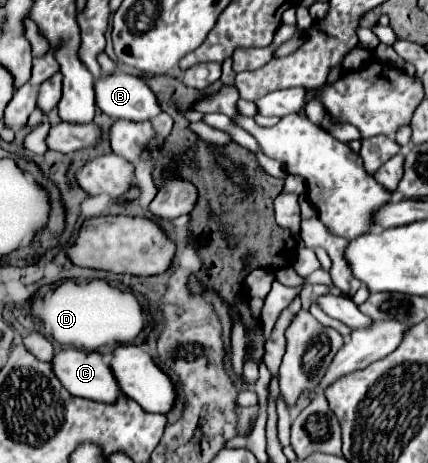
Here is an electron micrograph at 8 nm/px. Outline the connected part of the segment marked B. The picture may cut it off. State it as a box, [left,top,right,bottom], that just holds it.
[94,74,162,120]

